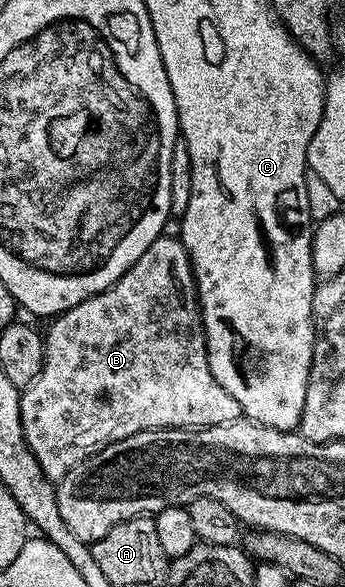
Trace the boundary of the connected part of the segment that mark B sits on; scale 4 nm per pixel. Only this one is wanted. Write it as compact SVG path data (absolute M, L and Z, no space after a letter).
M159 235L144 249L144 257L107 291L88 297L51 323L44 335L46 362L38 376L21 388L18 401L28 449L52 480L63 479L68 469L102 447L141 431L215 427L243 418L236 397L212 377L194 270L181 239Z

